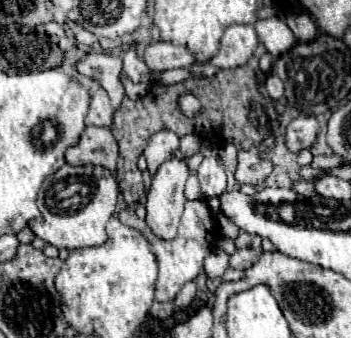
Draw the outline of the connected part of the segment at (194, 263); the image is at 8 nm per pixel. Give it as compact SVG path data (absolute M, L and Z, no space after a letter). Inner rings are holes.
M194 199L194 201L186 201L186 209L184 215L180 219L180 227L178 227L178 235L174 239L160 239L152 233L152 229L148 227L148 223L144 219L138 219L134 213L134 207L126 207L118 213L118 219L124 225L136 227L138 231L144 233L144 237L152 243L152 253L158 259L158 281L156 281L156 301L168 301L174 299L176 293L182 289L182 285L186 281L196 279L196 275L202 271L202 261L206 257L206 253L210 253L210 249L216 243L218 237L218 229L216 223L212 219L212 211L208 207L206 201L202 199Z

